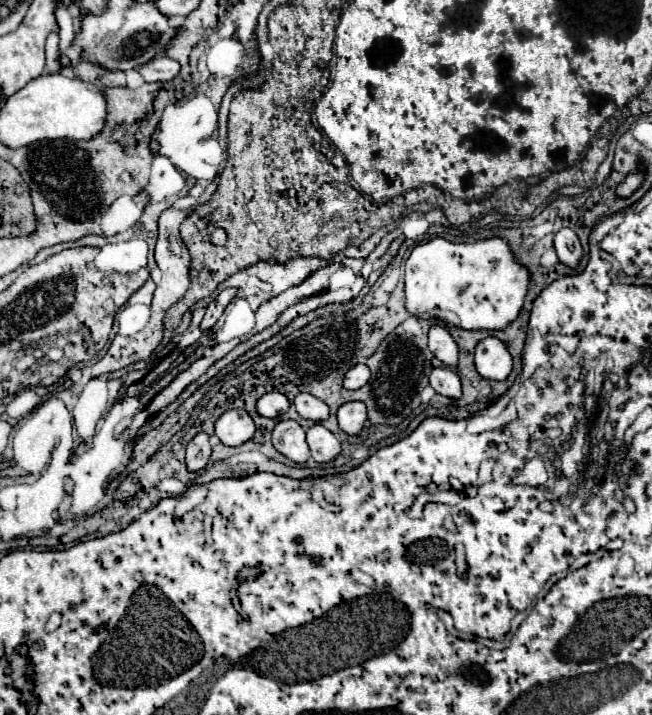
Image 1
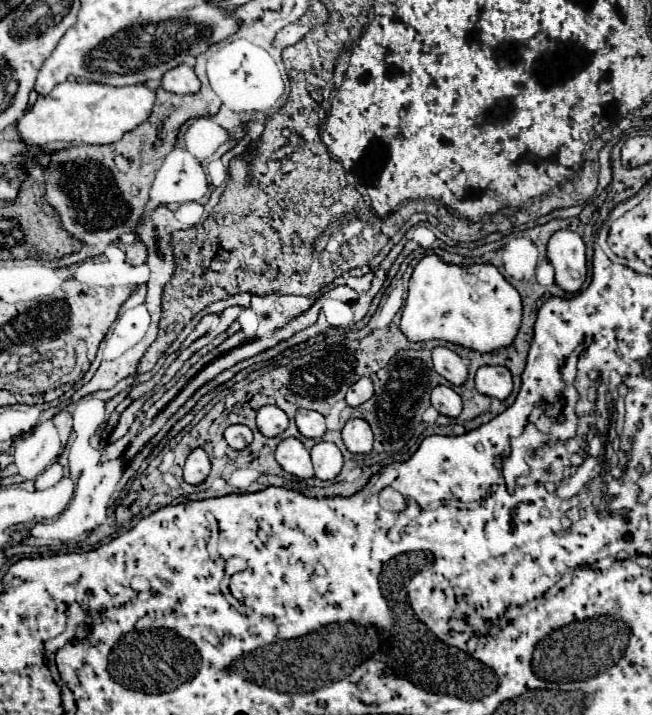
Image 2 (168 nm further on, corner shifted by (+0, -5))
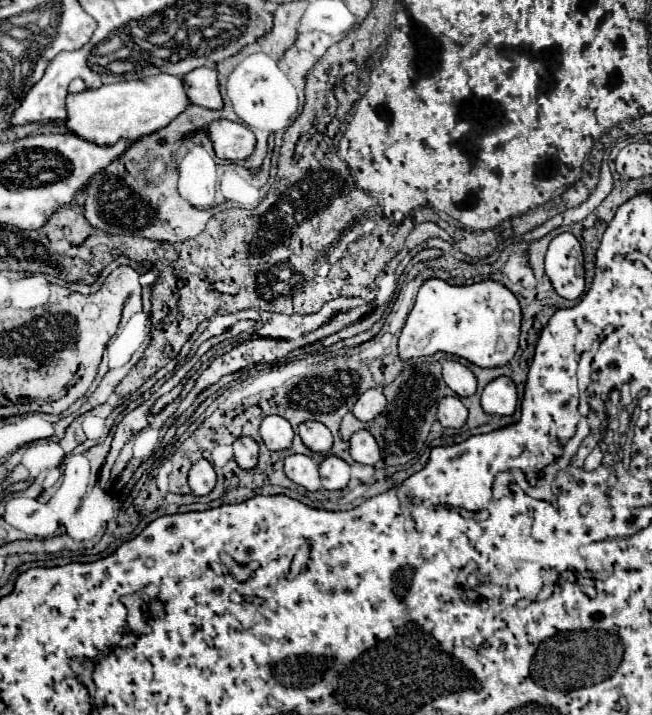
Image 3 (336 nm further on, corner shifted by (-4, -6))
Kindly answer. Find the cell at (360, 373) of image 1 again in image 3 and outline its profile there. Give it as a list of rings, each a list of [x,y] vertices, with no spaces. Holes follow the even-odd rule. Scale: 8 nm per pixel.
[[[371,388],[367,390],[355,404],[353,408],[353,416],[361,422],[369,422],[373,418],[377,418],[379,414],[385,412],[385,396],[383,396],[383,388]]]

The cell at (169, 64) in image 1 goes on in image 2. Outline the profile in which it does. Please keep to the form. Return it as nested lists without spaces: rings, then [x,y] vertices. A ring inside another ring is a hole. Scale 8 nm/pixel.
[[[179,65],[179,67],[175,67],[175,69],[169,69],[169,71],[163,75],[161,87],[163,87],[165,91],[185,95],[185,93],[195,93],[195,91],[199,91],[201,83],[199,83],[199,79],[195,77],[193,67],[189,67],[189,65]]]

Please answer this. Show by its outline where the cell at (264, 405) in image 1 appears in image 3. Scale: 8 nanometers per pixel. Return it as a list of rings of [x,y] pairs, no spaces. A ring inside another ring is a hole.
[[[267,416],[261,422],[261,438],[263,438],[265,446],[273,452],[287,450],[293,440],[291,424],[281,416]]]

